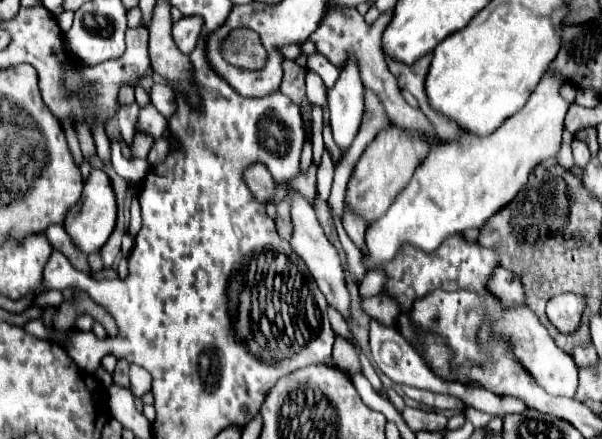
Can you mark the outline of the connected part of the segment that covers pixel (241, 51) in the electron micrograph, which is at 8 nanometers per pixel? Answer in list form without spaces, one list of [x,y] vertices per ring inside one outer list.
[[[233,30],[223,44],[223,56],[233,66],[259,70],[267,62],[267,50],[253,30]]]

